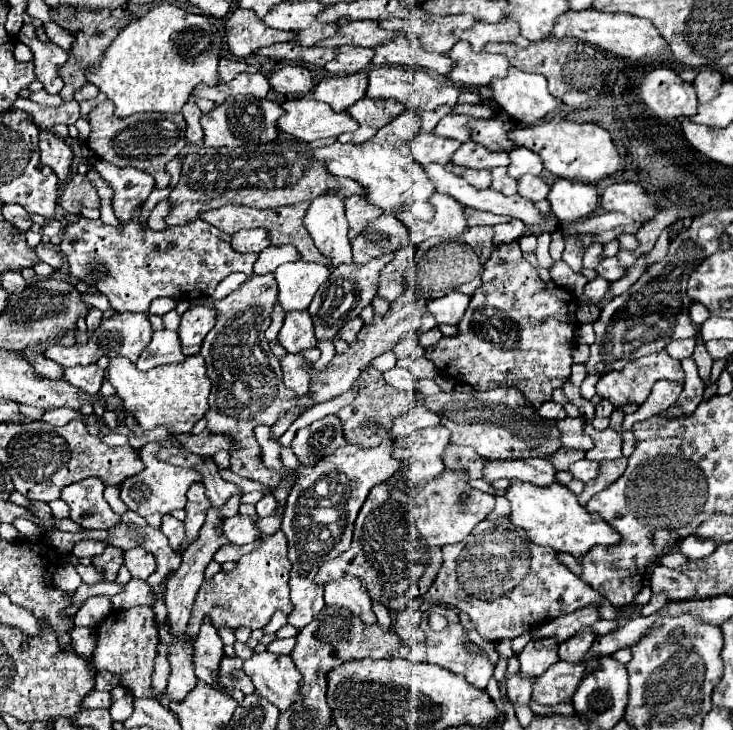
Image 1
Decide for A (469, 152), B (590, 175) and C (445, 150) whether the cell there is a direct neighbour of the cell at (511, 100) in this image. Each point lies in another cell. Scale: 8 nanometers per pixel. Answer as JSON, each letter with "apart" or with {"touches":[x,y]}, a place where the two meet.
{"A":"apart","B":{"touches":[531,124]},"C":"apart"}

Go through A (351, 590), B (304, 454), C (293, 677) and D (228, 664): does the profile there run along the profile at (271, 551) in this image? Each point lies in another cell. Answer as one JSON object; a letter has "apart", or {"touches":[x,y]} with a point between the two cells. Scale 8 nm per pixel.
{"A":"apart","B":"apart","C":"apart","D":"apart"}

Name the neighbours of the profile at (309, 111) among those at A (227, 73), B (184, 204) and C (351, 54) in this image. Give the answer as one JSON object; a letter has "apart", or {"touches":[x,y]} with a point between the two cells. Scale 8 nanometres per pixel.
{"A":"apart","B":{"touches":[293,135]},"C":"apart"}

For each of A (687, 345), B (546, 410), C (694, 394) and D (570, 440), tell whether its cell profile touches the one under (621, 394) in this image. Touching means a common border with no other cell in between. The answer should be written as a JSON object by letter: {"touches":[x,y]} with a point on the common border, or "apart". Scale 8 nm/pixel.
{"A":{"touches":[672,356]},"B":"apart","C":{"touches":[683,371]},"D":"apart"}

